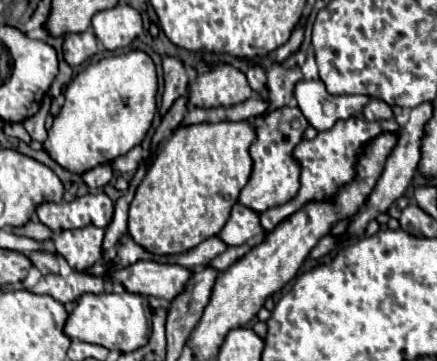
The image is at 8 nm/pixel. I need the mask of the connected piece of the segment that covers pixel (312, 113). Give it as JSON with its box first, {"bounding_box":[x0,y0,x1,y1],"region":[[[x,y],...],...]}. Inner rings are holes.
{"bounding_box":[294,79,370,131],"region":[[[320,79],[298,81],[294,89],[300,111],[316,131],[330,131],[336,121],[356,117],[370,101],[364,95],[330,95]]]}

